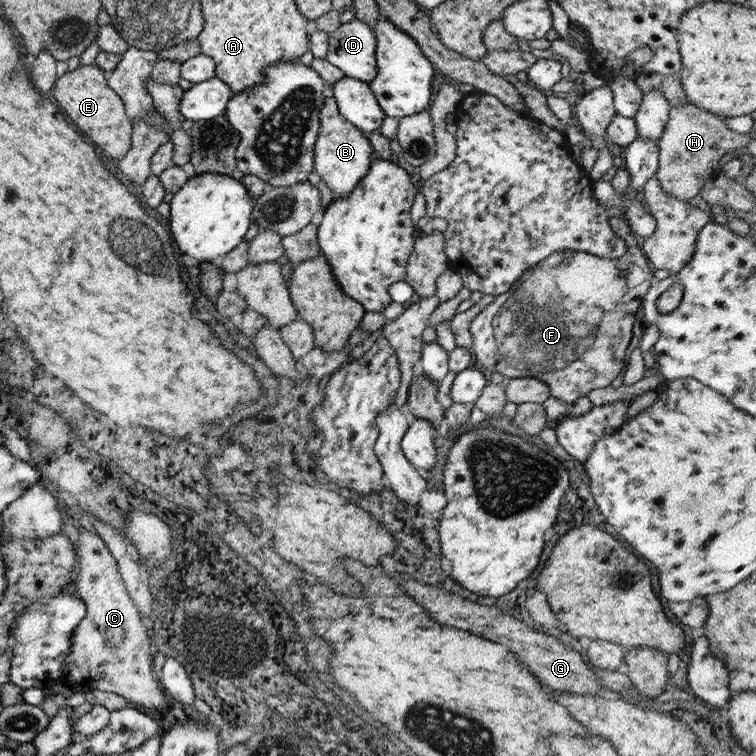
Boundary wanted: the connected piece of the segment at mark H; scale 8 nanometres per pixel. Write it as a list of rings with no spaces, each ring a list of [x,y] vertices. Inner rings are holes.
[[[683,102],[683,104],[680,104],[676,107],[671,107],[668,110],[668,117],[667,120],[665,121],[663,132],[657,144],[655,144],[658,150],[658,165],[656,171],[654,172],[654,177],[658,180],[659,186],[668,195],[674,196],[677,200],[683,202],[689,200],[689,198],[695,196],[699,192],[699,189],[704,185],[704,182],[709,177],[711,177],[712,172],[719,169],[719,158],[721,158],[721,156],[725,156],[725,154],[727,153],[734,153],[735,150],[743,149],[743,147],[747,146],[749,142],[747,136],[744,134],[737,134],[737,132],[733,132],[733,130],[729,130],[729,124],[727,124],[727,120],[729,120],[729,118],[726,118],[726,122],[724,122],[723,116],[710,113],[709,111],[704,111],[702,108],[696,107],[695,105],[692,105],[689,102]]]

